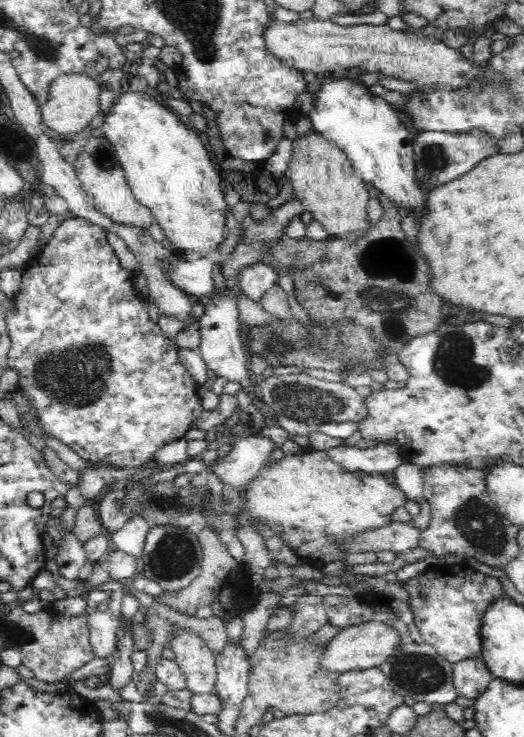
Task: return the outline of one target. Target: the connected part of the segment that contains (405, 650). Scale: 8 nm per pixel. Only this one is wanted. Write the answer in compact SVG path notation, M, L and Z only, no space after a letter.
M374 592L371 596L338 596L326 595L322 598L328 623L338 630L356 626L368 621L386 623L400 635L400 646L391 657L386 658L380 670L389 678L394 692L414 698L415 702L428 702L429 704L448 704L454 702L458 693L453 685L453 663L448 662L438 654L438 651L424 640L418 627L414 624L414 613L403 600Z

